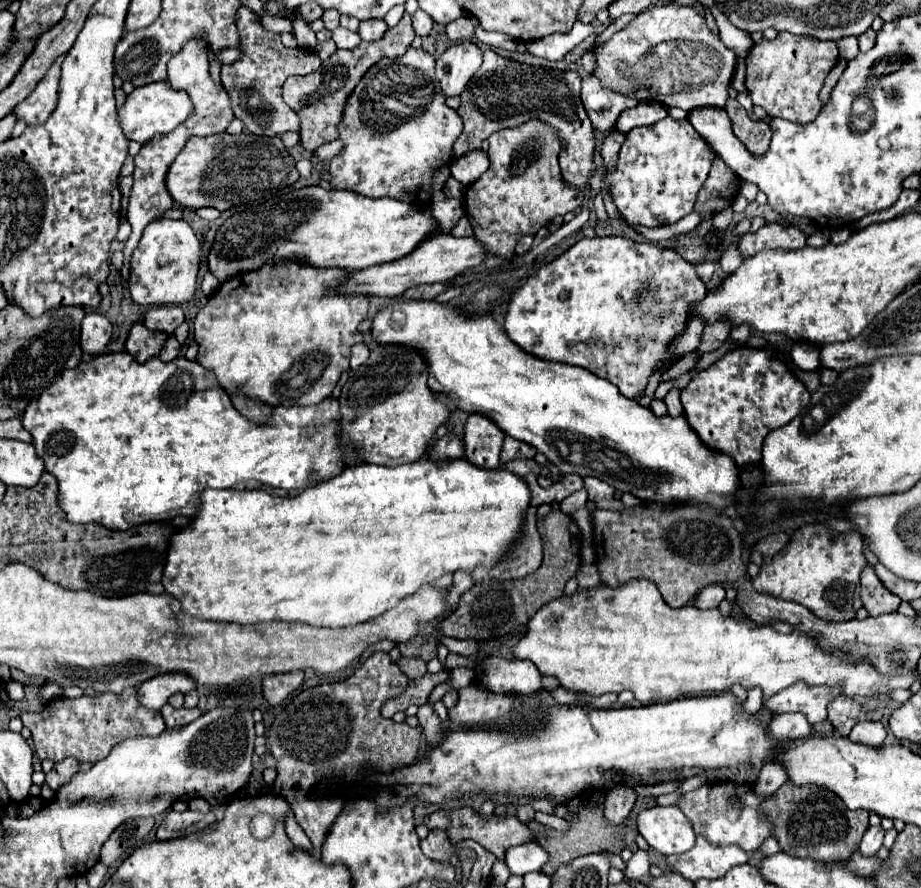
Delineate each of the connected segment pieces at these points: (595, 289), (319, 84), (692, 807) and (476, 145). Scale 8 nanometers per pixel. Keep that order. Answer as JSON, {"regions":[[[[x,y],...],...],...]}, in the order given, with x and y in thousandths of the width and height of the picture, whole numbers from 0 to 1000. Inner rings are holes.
{"regions":[[[[646,267],[646,269],[631,269],[629,274],[624,274],[618,283],[613,283],[609,289],[605,289],[600,296],[587,301],[579,312],[574,312],[574,316],[561,325],[557,332],[555,332],[555,339],[553,339],[553,348],[550,348],[550,357],[548,357],[548,373],[553,377],[553,382],[557,386],[561,386],[568,395],[585,402],[585,404],[594,404],[594,407],[607,407],[607,409],[618,409],[618,411],[626,411],[626,413],[633,413],[637,418],[642,418],[644,422],[648,425],[655,425],[659,429],[663,429],[666,434],[672,436],[672,440],[679,445],[679,447],[694,447],[694,443],[700,438],[702,434],[702,427],[705,422],[718,411],[718,407],[722,404],[729,404],[729,395],[726,395],[726,389],[729,384],[739,377],[742,368],[744,368],[744,361],[748,357],[748,346],[757,339],[761,339],[765,334],[768,325],[763,321],[763,316],[757,312],[755,307],[755,301],[744,294],[735,283],[731,280],[718,280],[718,278],[711,278],[707,274],[689,274],[685,269],[679,269],[679,267]]],[[[440,15],[438,21],[429,30],[420,33],[420,37],[412,46],[401,46],[401,48],[392,46],[392,51],[381,57],[364,57],[357,66],[349,71],[346,80],[340,80],[331,87],[314,87],[307,96],[307,111],[327,134],[327,145],[325,145],[327,163],[340,172],[344,166],[366,157],[366,141],[370,136],[370,125],[375,120],[375,114],[383,105],[396,80],[416,64],[438,62],[446,53],[448,44],[451,35],[446,30],[446,17]]],[[[776,882],[763,884],[750,893],[744,893],[735,909],[750,922],[757,940],[765,940],[775,952],[802,952],[808,958],[821,958],[826,949],[839,940],[839,927],[826,918],[826,904],[831,898],[820,895],[818,884],[802,882]]],[[[527,57],[524,73],[501,105],[501,118],[496,127],[503,134],[505,145],[492,163],[492,177],[503,177],[509,170],[522,168],[522,161],[537,148],[564,143],[577,134],[587,134],[596,143],[605,145],[611,159],[607,172],[607,186],[611,199],[620,208],[626,211],[637,208],[637,202],[644,193],[642,166],[646,166],[646,154],[640,132],[629,111],[629,100],[631,100],[631,87],[626,80],[577,75],[555,66],[546,66],[535,57]]]]}

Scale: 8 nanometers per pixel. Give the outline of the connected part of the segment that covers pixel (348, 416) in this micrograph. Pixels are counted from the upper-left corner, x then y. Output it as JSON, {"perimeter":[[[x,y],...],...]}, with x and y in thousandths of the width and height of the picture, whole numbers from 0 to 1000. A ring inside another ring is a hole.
{"perimeter":[[[409,389],[405,391],[401,404],[388,416],[379,418],[379,427],[372,434],[368,454],[370,454],[370,490],[375,499],[390,503],[390,512],[396,521],[431,526],[438,521],[453,519],[466,506],[468,492],[474,481],[481,479],[488,470],[488,461],[464,434],[466,413],[455,393],[444,389]]]}

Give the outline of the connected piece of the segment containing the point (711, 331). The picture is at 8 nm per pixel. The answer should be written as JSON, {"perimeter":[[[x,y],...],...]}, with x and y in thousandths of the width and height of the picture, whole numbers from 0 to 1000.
{"perimeter":[[[774,364],[774,368],[763,370],[763,380],[761,380],[761,386],[759,386],[757,395],[761,400],[770,398],[770,395],[776,395],[779,391],[785,389],[785,384],[789,380],[792,380],[792,368],[787,368],[787,364]]]}

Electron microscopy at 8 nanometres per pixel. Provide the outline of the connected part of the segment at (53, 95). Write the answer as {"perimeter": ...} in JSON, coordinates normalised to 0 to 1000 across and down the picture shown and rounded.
{"perimeter":[[[66,62],[55,73],[55,78],[42,91],[42,96],[38,98],[38,102],[14,123],[14,127],[18,130],[18,136],[25,136],[29,141],[45,141],[45,139],[51,136],[51,132],[55,130],[55,125],[62,118],[64,84],[66,84],[66,71],[68,71],[68,66],[71,66],[71,62]]]}

